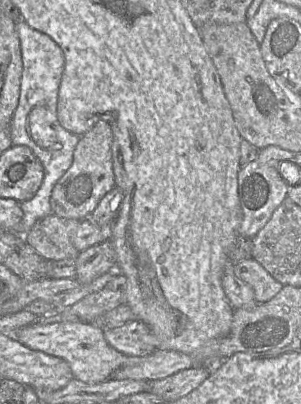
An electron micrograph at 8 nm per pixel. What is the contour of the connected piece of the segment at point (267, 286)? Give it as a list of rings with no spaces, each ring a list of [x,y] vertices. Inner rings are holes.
[[[253,257],[236,263],[235,272],[252,287],[256,303],[271,300],[283,288],[283,284],[277,281]]]

